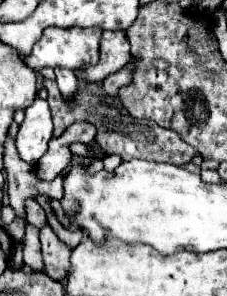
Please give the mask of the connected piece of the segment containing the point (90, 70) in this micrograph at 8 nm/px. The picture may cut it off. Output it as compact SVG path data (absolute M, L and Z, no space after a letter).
M104 32L100 42L100 60L78 70L78 76L84 82L102 82L112 72L128 64L130 42L124 32Z

